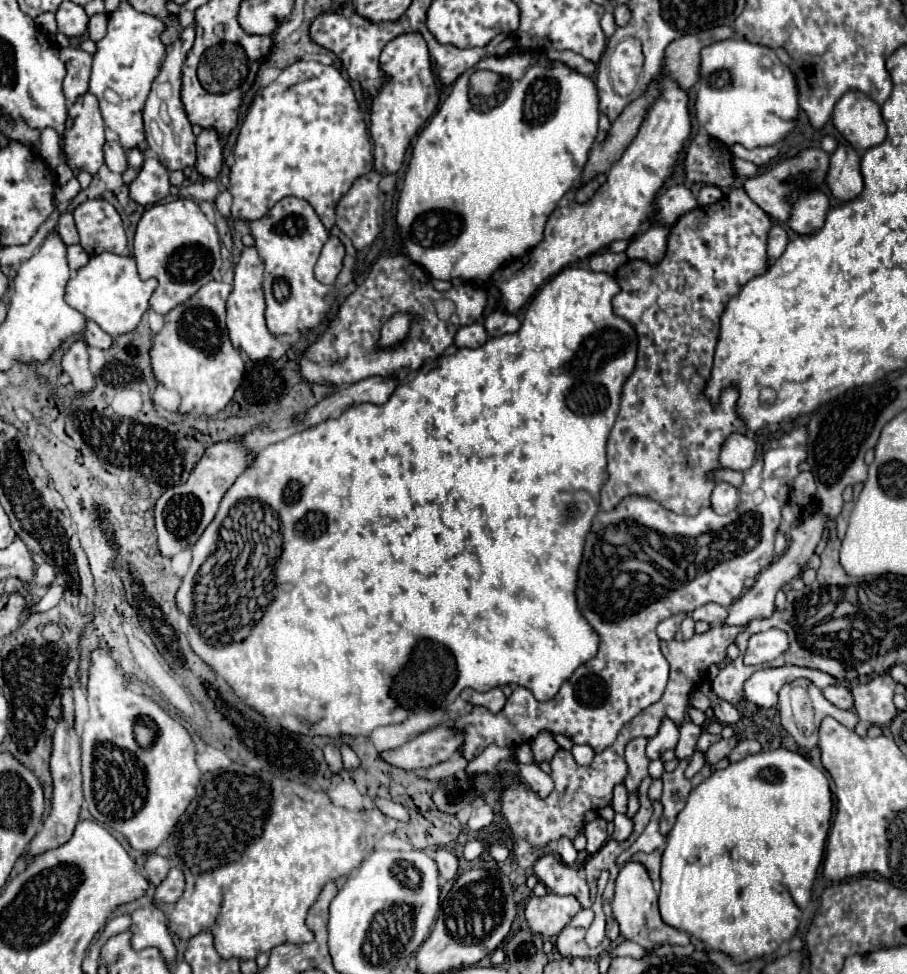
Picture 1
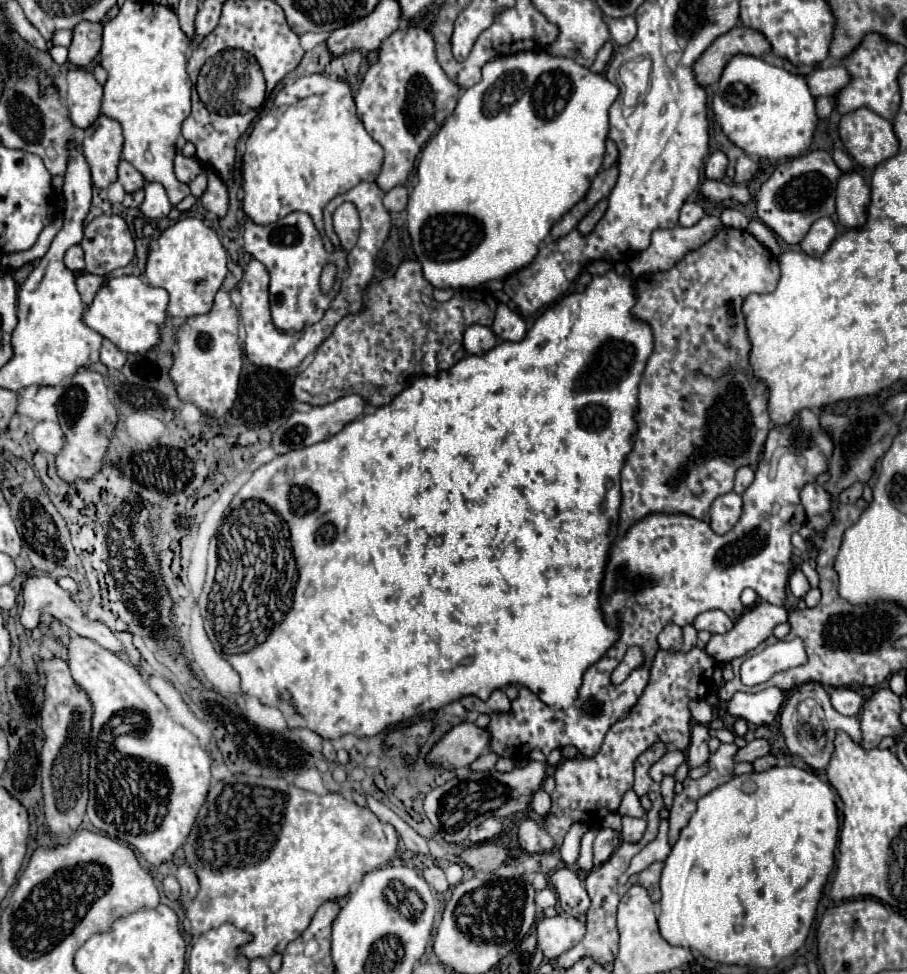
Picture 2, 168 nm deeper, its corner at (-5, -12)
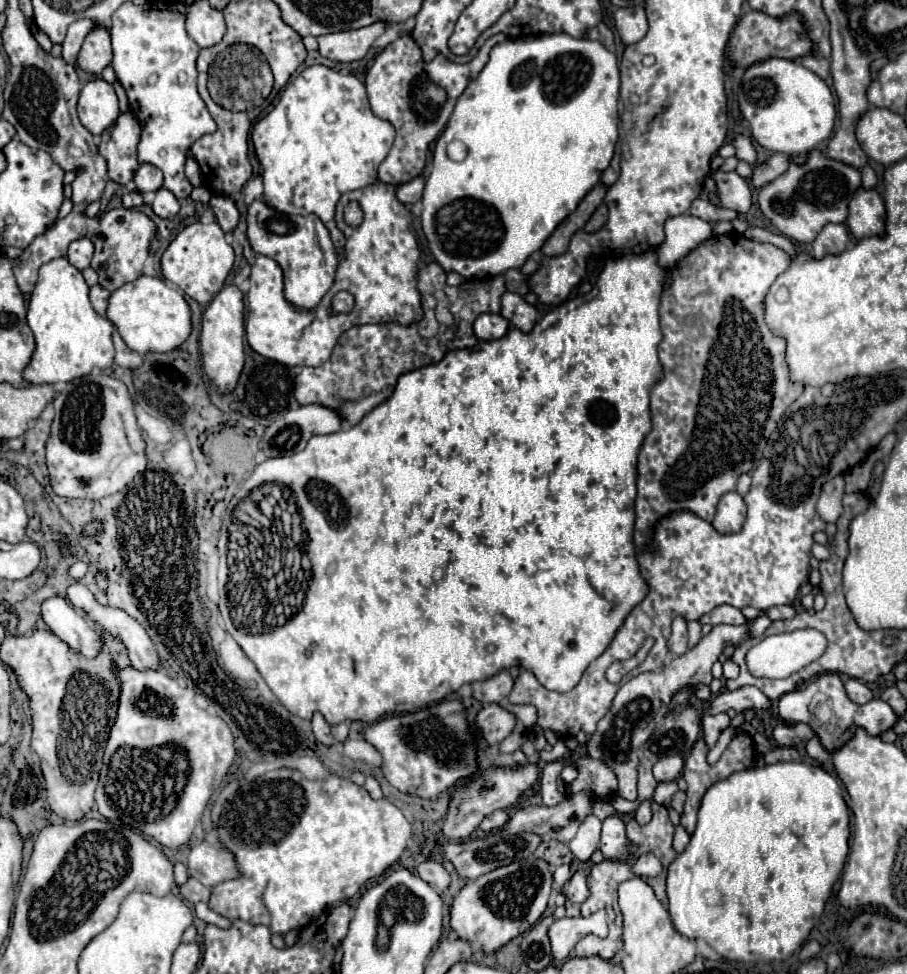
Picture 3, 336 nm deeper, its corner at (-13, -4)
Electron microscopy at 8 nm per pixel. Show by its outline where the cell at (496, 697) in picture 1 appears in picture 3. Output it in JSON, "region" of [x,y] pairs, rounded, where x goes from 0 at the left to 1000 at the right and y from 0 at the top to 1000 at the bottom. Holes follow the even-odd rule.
{"region":[[[555,688],[539,698],[521,700],[519,706],[521,706],[524,719],[528,719],[533,723],[552,723],[559,719],[561,710],[566,708],[566,696],[561,694],[559,688]]]}

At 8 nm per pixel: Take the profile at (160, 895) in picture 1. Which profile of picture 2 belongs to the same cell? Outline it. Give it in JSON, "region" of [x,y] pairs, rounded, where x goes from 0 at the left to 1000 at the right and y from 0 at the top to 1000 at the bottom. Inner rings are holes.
{"region":[[[202,887],[202,889],[197,889],[197,893],[195,893],[195,903],[197,903],[197,908],[200,908],[202,920],[204,920],[206,924],[213,924],[215,918],[217,918],[217,914],[219,914],[219,903],[217,903],[215,895],[213,895],[206,887]]]}

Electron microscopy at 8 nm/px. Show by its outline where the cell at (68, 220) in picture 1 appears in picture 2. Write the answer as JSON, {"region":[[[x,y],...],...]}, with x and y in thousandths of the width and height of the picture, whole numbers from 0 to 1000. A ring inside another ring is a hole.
{"region":[[[85,251],[85,253],[78,253],[74,259],[72,259],[72,273],[80,279],[80,281],[89,281],[94,279],[94,269],[92,269],[92,255]]]}

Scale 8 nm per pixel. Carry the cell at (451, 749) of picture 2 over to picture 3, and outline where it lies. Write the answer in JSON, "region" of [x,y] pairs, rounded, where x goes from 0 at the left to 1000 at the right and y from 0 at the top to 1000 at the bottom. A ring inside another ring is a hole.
{"region":[[[541,723],[541,725],[533,727],[526,733],[524,741],[526,741],[526,747],[530,749],[530,754],[539,766],[550,764],[555,758],[559,758],[570,743],[568,735],[559,729],[555,729],[550,723]]]}

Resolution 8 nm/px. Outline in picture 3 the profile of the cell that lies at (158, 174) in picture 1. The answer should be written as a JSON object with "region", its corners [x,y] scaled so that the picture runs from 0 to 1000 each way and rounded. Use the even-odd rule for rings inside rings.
{"region":[[[175,193],[171,197],[171,205],[169,205],[166,214],[178,224],[191,224],[197,218],[197,207],[191,201],[191,197],[186,197],[184,193]]]}

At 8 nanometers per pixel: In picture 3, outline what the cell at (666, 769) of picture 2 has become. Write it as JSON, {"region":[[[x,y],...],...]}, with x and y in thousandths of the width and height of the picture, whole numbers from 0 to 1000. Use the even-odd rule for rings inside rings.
{"region":[[[742,774],[742,776],[733,776],[733,780],[727,780],[722,786],[720,786],[720,797],[722,801],[731,803],[731,801],[744,801],[751,797],[751,791],[753,791],[753,778],[749,774]]]}

